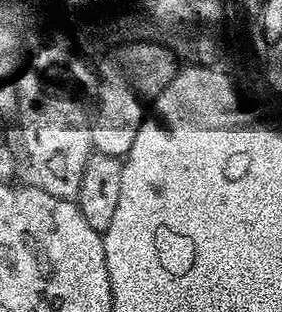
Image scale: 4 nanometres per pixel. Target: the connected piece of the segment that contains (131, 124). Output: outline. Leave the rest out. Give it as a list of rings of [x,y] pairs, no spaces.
[[[125,42],[113,50],[102,62],[101,68],[99,64],[101,113],[98,116],[96,113],[92,125],[93,146],[97,152],[123,158],[133,151],[135,134],[147,119],[147,113],[158,94],[164,92],[165,87],[177,75],[179,60],[165,45],[156,42]]]

